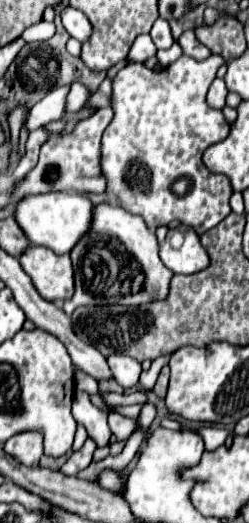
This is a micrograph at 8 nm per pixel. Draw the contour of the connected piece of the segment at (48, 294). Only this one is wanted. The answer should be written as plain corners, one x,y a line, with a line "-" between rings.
28,245
20,265
46,301
64,301
74,293
74,273
68,255
56,255
46,247

